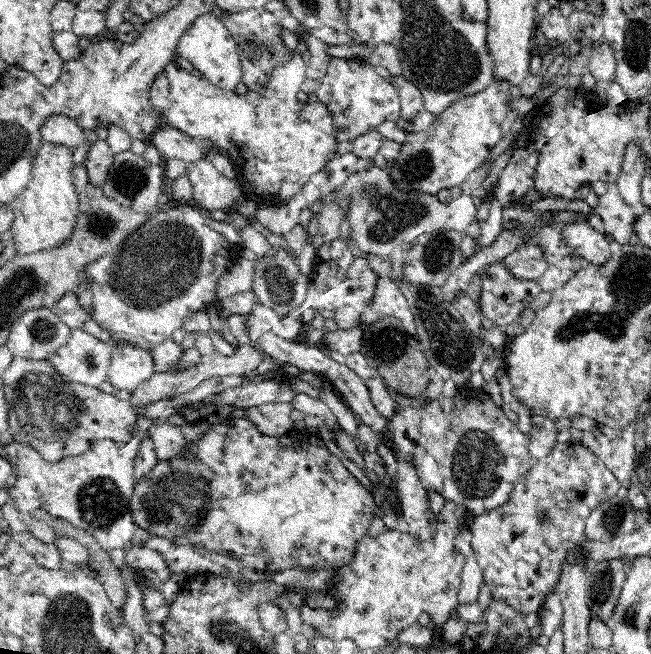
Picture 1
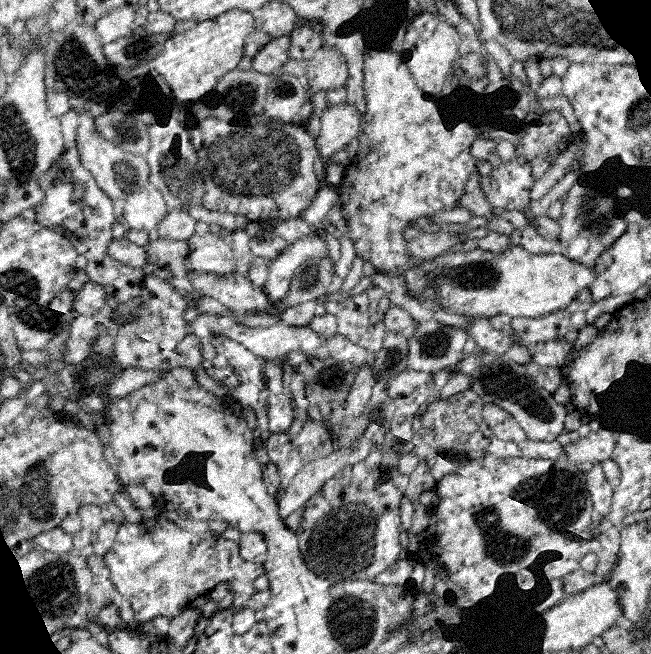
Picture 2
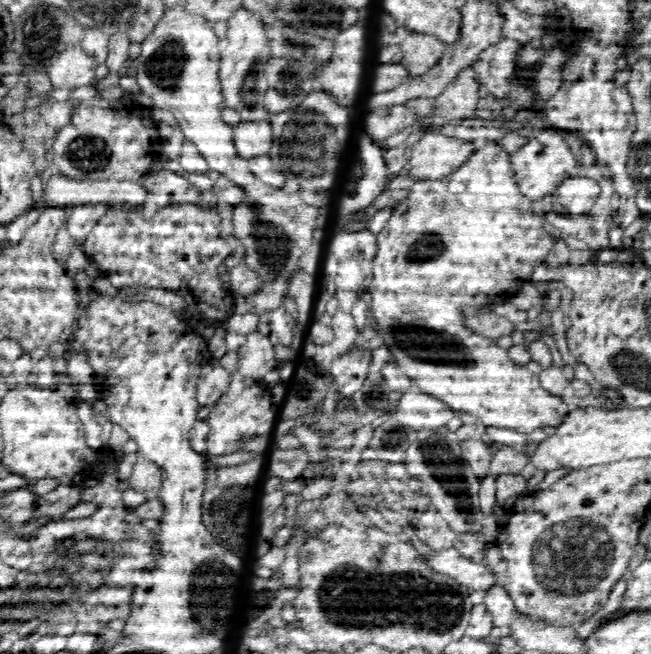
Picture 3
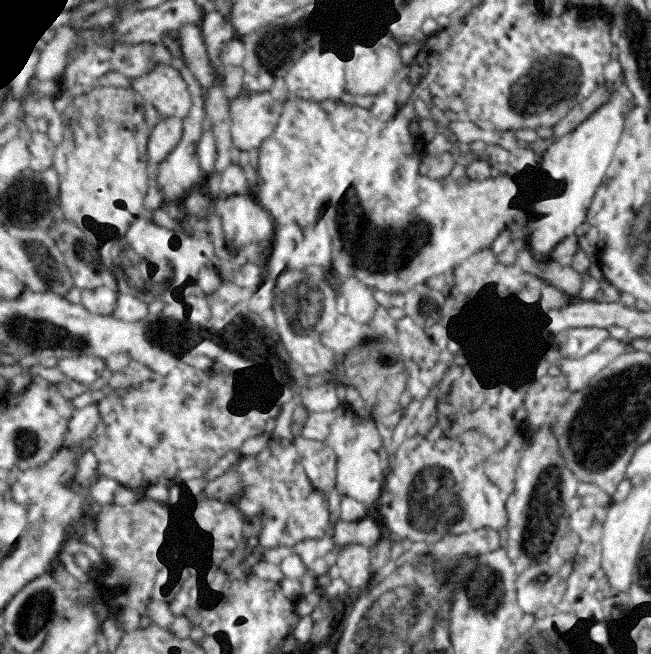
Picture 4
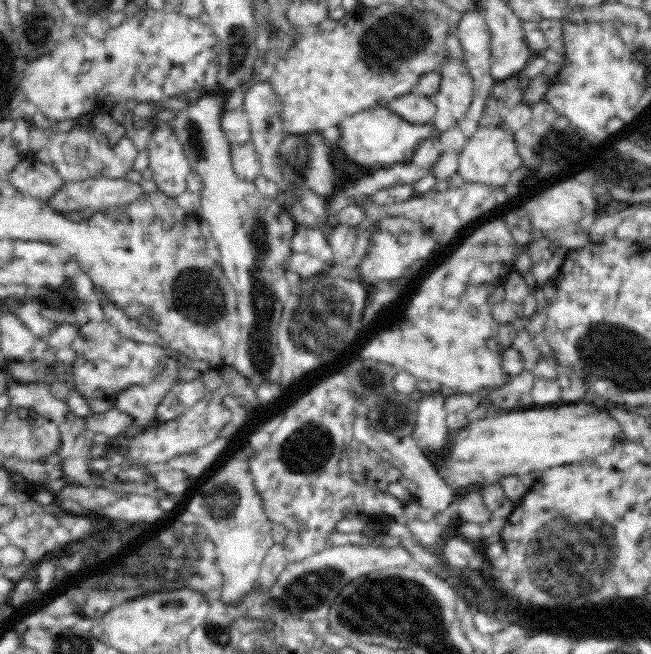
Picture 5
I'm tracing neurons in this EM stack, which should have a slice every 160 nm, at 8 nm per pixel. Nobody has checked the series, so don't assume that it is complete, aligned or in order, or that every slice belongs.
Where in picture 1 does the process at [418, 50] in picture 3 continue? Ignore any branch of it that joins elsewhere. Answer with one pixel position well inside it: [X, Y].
[61, 129]

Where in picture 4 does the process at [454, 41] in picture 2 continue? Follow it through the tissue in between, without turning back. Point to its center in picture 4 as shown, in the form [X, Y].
[319, 73]

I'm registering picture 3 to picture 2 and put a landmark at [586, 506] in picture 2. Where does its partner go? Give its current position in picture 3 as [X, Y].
[459, 624]

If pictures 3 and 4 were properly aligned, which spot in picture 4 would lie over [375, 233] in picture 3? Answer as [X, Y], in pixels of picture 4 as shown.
[284, 228]

